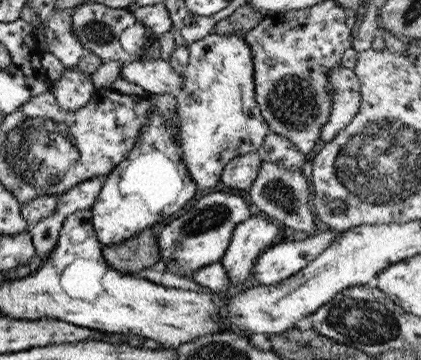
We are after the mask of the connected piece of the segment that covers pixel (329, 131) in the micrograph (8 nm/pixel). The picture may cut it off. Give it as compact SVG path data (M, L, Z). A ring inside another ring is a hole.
M340 66L327 73L333 86L333 103L327 123L324 123L319 134L322 144L332 141L356 116L361 105L360 81L353 70Z

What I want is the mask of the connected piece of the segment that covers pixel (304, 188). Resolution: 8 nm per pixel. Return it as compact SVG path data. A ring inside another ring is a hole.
M263 160L259 166L258 178L249 189L247 199L256 206L262 216L266 216L280 227L292 232L305 232L310 238L318 232L315 226L316 216L310 211L310 178L307 168L290 171L278 164Z

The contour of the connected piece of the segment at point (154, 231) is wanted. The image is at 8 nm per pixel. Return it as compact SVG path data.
M151 227L121 244L106 245L101 250L106 264L124 275L154 266L160 258L156 244L158 232L158 228Z

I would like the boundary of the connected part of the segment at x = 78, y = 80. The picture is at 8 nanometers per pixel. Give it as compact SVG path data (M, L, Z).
M75 69L64 71L61 77L53 83L52 92L58 106L68 112L86 106L95 91L90 77Z

